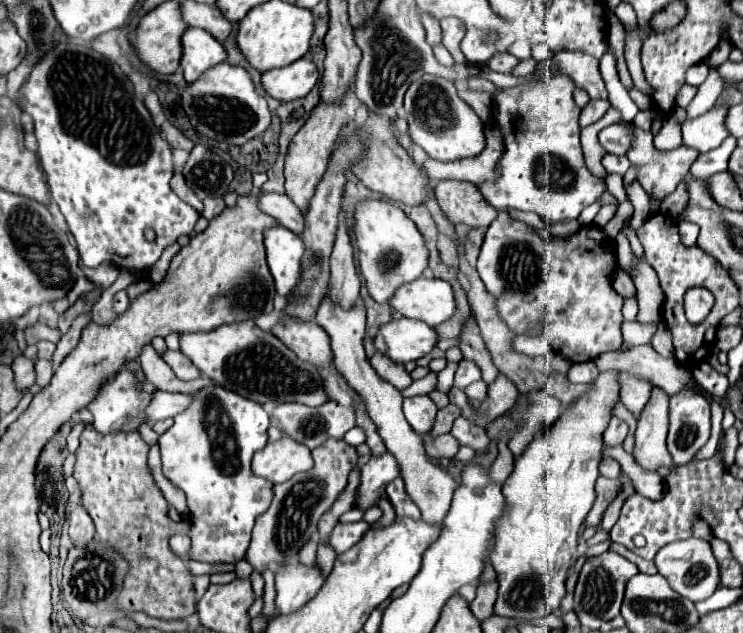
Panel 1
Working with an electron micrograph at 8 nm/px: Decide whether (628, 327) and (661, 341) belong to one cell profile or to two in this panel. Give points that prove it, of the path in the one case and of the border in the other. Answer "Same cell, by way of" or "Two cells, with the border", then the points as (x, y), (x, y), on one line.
Two cells, with the border (651, 345), (651, 340), (653, 339), (655, 332), (657, 332), (658, 327), (662, 325)

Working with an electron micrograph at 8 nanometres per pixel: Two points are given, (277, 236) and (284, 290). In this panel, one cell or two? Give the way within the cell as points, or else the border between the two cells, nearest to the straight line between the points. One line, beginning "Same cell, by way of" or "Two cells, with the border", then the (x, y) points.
Same cell, by way of (286, 254), (289, 279)

